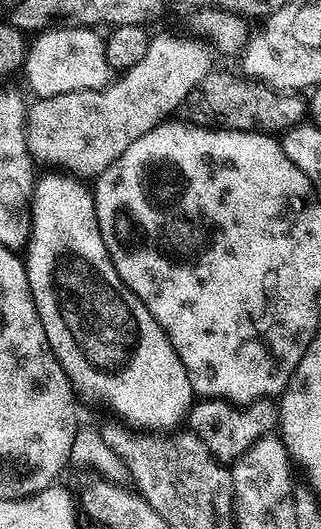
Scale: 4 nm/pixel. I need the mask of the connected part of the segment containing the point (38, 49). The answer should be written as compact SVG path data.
M61 25L59 28L45 30L39 35L37 42L33 41L24 59L23 77L28 77L28 86L36 98L49 98L75 90L102 90L113 81L112 65L106 60L104 38L95 29L82 26Z

